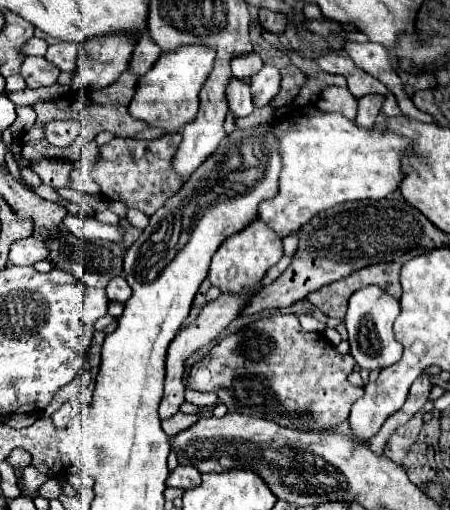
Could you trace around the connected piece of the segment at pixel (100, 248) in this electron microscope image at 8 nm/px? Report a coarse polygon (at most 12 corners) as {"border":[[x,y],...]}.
{"border":[[60,227],[48,261],[88,287],[122,273],[124,251]]}

